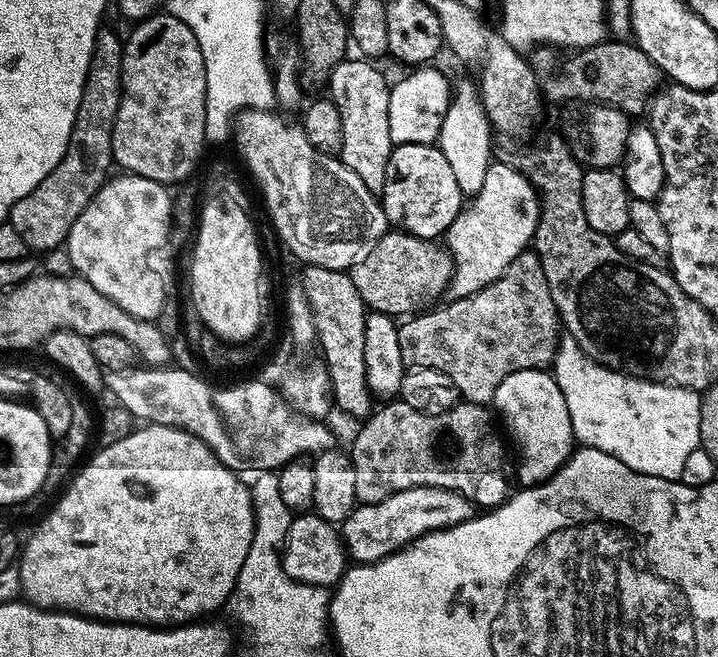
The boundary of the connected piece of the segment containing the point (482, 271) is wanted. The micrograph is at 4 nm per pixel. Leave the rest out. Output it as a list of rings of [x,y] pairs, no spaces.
[[[492,164],[484,172],[484,185],[476,192],[476,197],[469,199],[460,209],[458,218],[448,228],[446,247],[452,253],[452,280],[446,292],[451,299],[461,300],[487,284],[493,284],[498,277],[533,243],[536,227],[540,221],[540,198],[532,183],[520,173],[519,167],[511,168],[508,164]]]

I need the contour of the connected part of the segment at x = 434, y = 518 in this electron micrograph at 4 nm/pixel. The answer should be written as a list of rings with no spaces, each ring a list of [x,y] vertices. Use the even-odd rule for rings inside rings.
[[[411,488],[377,504],[357,503],[342,523],[342,539],[353,561],[371,564],[411,544],[419,536],[440,528],[452,528],[464,520],[471,520],[473,515],[472,500],[460,492],[451,492],[448,488]]]

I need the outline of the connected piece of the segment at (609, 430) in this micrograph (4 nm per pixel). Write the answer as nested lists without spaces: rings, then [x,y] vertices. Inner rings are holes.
[[[571,338],[561,339],[557,347],[554,377],[569,408],[573,436],[583,447],[602,450],[618,458],[618,462],[630,466],[630,470],[667,480],[679,480],[686,457],[700,447],[701,393],[690,388],[680,388],[676,384],[641,378],[624,370],[615,372],[604,364],[607,363],[583,352]]]

